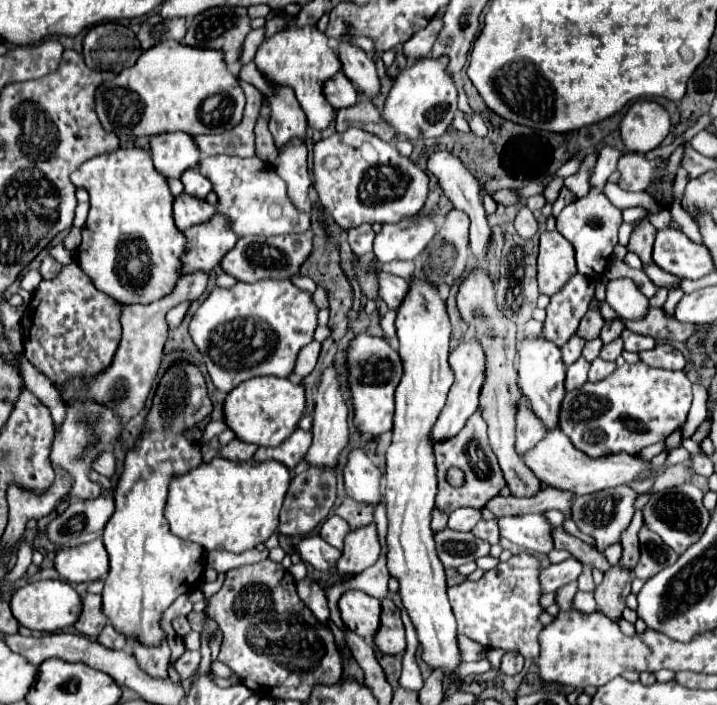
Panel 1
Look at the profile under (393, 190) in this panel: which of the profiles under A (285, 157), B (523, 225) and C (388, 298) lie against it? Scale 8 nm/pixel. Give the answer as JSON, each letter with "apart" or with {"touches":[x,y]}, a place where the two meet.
{"A":{"touches":[311,175]},"B":"apart","C":"apart"}

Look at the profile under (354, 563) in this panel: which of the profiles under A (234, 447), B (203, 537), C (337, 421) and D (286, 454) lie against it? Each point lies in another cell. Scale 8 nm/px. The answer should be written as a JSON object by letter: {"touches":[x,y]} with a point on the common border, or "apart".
{"A":"apart","B":"apart","C":"apart","D":"apart"}

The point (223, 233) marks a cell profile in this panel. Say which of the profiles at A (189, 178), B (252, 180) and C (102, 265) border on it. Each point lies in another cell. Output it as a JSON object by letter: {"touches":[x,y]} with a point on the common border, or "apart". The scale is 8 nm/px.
{"A":"apart","B":{"touches":[228,224]},"C":{"touches":[181,254]}}

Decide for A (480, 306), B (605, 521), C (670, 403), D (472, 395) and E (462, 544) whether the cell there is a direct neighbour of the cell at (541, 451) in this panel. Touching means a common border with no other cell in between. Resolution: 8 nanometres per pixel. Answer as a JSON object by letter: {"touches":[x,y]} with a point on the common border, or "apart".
{"A":{"touches":[529,469]},"B":{"touches":[601,489]},"C":{"touches":[587,453]},"D":"apart","E":"apart"}

